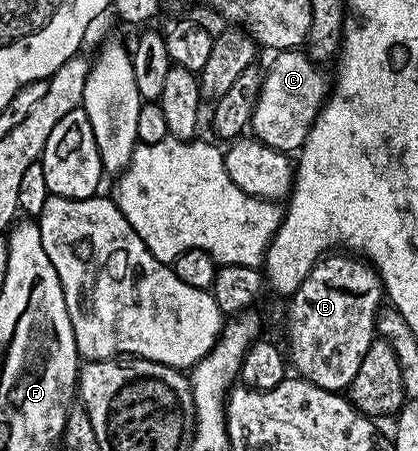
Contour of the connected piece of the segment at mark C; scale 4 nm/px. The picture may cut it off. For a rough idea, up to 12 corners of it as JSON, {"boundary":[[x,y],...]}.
{"boundary":[[304,49],[272,55],[251,134],[297,152],[330,79]]}

